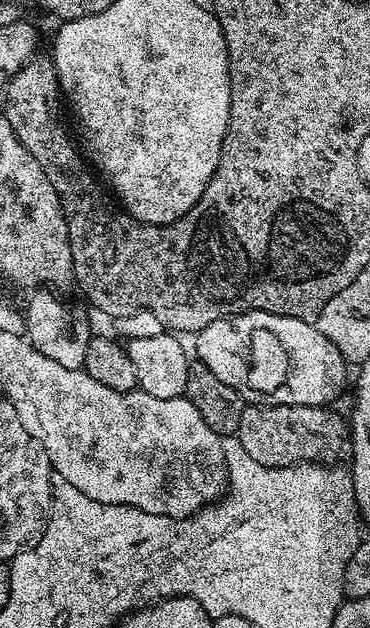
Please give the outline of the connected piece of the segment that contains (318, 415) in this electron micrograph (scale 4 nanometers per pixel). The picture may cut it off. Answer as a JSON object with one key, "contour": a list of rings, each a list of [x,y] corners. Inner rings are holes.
{"contour":[[[247,404],[239,412],[239,421],[235,424],[234,439],[237,447],[252,464],[266,468],[291,468],[295,464],[334,465],[339,455],[344,455],[349,444],[349,428],[337,413],[330,407],[314,408],[313,406],[281,406],[280,404]]]}

